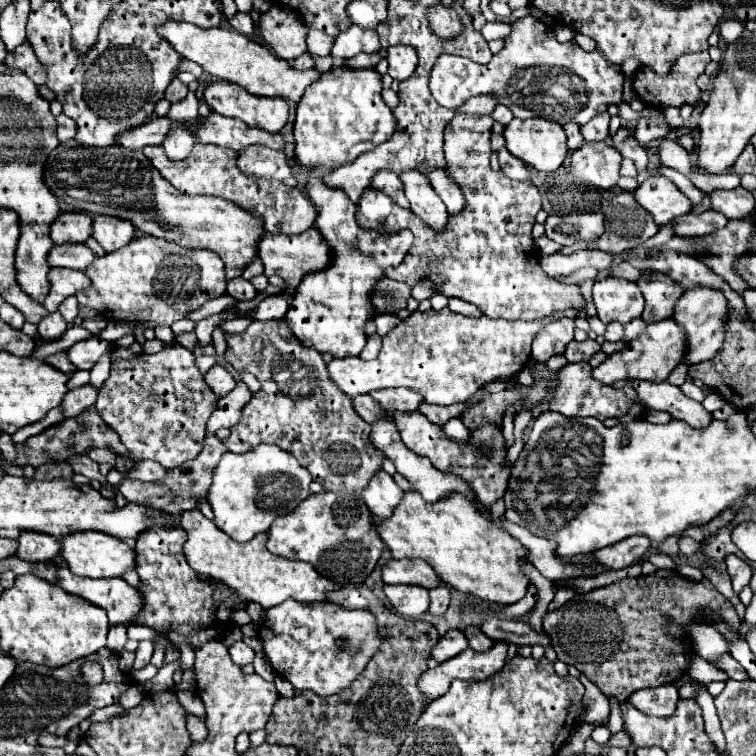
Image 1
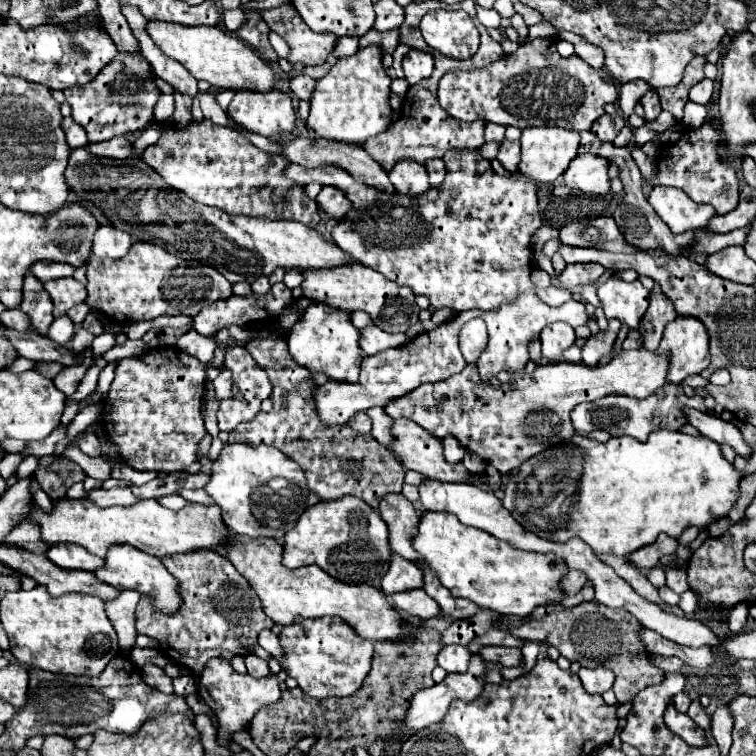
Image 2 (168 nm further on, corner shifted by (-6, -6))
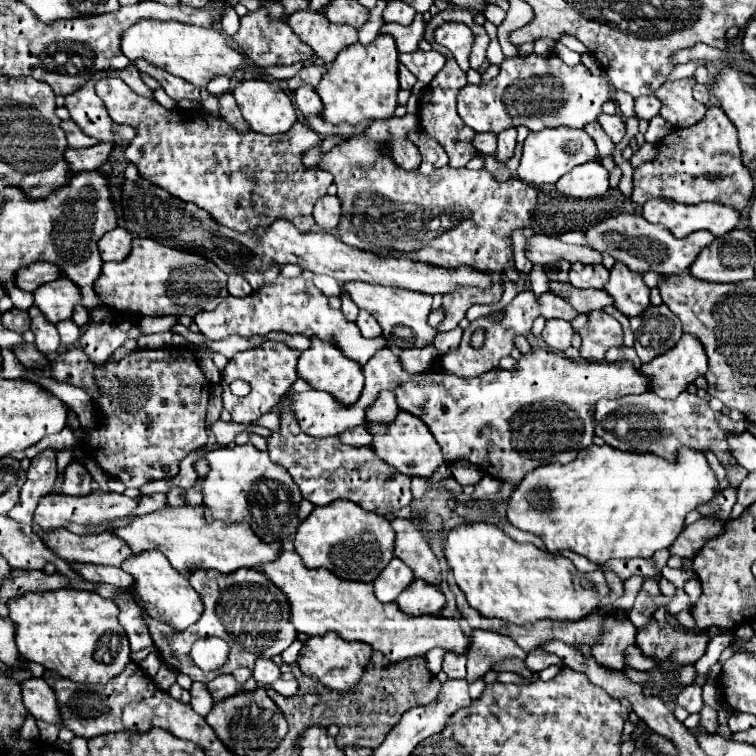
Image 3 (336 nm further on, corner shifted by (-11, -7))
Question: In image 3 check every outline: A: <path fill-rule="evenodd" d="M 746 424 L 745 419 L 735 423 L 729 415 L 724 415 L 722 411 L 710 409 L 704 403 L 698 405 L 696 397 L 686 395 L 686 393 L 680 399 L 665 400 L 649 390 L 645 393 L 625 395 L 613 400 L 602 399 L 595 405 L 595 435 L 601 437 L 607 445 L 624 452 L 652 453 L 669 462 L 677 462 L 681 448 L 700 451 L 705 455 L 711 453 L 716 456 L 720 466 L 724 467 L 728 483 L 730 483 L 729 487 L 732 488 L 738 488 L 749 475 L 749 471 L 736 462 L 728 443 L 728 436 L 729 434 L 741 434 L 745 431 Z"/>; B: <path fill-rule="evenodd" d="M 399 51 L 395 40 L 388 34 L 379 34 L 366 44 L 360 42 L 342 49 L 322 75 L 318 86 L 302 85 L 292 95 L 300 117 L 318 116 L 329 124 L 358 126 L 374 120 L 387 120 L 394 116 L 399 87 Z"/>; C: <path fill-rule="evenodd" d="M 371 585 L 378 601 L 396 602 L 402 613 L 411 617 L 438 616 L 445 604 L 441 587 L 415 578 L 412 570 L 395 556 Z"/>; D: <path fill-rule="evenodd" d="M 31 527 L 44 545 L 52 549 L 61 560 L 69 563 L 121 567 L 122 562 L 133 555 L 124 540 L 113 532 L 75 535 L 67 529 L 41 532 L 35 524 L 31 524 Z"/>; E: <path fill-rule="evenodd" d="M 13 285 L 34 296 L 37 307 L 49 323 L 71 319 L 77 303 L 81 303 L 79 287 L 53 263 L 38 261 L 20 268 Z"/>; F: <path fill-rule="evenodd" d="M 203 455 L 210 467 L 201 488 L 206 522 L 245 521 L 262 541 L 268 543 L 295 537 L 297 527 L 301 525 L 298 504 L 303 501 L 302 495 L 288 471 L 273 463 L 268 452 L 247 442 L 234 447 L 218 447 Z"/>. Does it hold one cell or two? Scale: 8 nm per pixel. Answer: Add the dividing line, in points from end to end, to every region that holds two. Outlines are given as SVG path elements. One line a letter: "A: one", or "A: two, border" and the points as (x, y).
A: one
B: two, border (315, 87), (314, 90), (322, 104), (321, 116)
C: two, border (415, 579), (397, 595), (395, 601)
D: one
E: two, border (61, 275), (42, 284), (33, 294)
F: one

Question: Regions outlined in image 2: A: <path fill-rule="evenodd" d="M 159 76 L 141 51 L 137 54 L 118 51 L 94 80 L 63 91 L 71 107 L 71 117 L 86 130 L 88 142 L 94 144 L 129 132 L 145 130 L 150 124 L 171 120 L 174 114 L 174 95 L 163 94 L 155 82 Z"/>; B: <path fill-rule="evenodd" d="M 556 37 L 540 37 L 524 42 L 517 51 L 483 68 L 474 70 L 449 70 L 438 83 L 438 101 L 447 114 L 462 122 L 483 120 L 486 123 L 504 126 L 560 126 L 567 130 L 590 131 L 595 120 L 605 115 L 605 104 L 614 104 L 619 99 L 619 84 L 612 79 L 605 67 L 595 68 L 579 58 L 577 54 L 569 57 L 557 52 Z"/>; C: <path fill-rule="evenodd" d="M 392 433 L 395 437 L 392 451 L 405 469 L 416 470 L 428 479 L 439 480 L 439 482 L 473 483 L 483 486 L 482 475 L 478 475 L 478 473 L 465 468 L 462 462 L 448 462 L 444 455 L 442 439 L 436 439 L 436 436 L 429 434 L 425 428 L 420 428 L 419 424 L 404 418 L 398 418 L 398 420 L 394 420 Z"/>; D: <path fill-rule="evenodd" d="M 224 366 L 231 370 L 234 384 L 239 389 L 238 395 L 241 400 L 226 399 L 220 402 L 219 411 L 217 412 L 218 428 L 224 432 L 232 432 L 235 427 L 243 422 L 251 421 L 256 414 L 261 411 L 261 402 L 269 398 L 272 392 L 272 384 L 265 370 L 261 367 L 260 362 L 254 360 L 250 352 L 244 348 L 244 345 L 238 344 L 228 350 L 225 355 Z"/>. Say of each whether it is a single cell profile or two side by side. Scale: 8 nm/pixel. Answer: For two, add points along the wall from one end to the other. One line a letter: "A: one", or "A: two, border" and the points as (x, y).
A: two, border (162, 93), (153, 107), (154, 120)
B: one
C: one
D: one

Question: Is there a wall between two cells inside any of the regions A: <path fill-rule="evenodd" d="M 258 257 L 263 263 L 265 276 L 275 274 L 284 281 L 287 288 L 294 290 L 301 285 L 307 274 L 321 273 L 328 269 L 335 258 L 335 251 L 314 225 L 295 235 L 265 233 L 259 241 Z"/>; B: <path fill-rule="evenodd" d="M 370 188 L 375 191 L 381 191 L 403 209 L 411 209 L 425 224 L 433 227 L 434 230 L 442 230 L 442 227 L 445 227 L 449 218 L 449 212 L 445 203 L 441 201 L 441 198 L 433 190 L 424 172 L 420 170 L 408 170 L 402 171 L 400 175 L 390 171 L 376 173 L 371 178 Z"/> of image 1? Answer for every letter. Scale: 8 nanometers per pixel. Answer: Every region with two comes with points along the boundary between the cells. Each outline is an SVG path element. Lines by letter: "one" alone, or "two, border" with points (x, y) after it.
A: one
B: two, border (398, 175), (401, 188), (410, 208)

